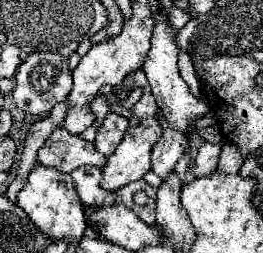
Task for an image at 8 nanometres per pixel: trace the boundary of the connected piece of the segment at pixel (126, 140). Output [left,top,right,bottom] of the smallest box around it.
[102,87,162,191]

